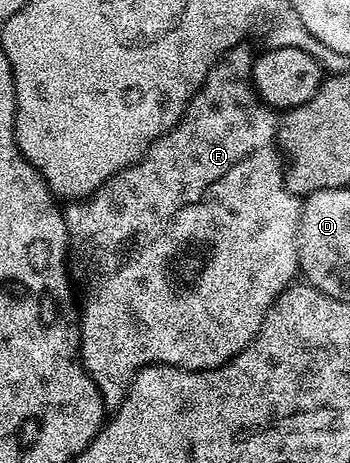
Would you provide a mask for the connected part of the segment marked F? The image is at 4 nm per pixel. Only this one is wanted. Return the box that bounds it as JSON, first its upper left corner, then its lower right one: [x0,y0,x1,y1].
[63,45,301,408]

